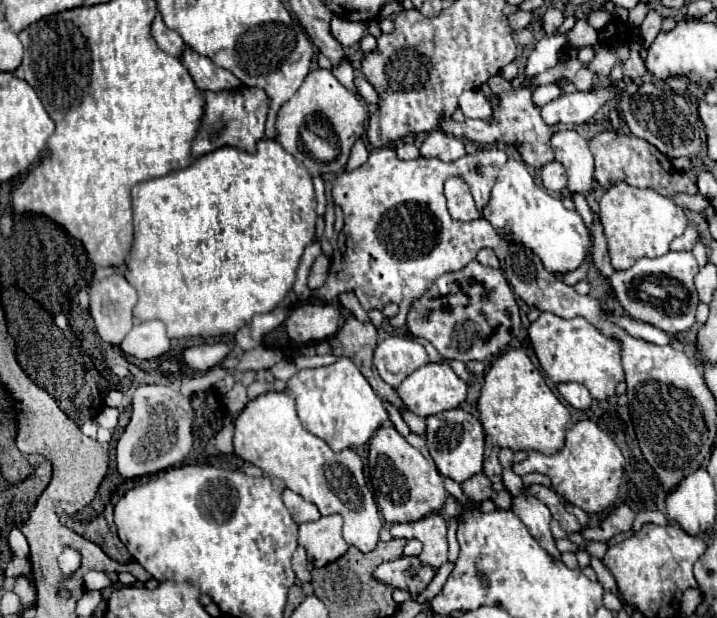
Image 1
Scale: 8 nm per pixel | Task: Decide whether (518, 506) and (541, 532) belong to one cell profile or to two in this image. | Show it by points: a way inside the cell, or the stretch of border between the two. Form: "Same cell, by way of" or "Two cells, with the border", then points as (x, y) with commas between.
Same cell, by way of (542, 524)

